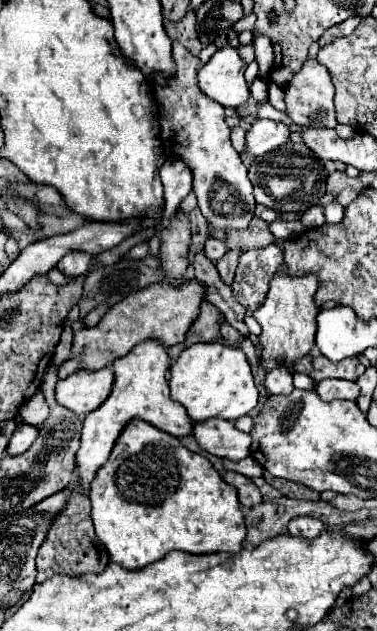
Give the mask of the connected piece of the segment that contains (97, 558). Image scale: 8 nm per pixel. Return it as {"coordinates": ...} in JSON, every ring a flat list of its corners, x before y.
{"coordinates":[[74,495,74,499,68,501,64,511,56,517,54,525,48,531,46,541,42,543,38,557,36,557,36,567,38,567,38,577,36,583,44,583,56,573,64,575,82,575,82,573,102,573,108,565,108,553,102,543,98,543,98,537,92,527,92,517,90,517,90,499,86,495]]}

